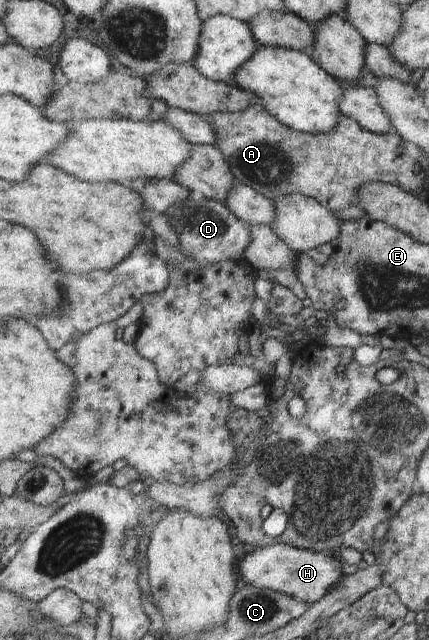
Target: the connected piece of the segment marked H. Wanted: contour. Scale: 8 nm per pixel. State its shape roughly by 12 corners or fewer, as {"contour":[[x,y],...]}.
{"contour":[[287,543],[238,561],[247,584],[308,604],[339,585],[337,557]]}

